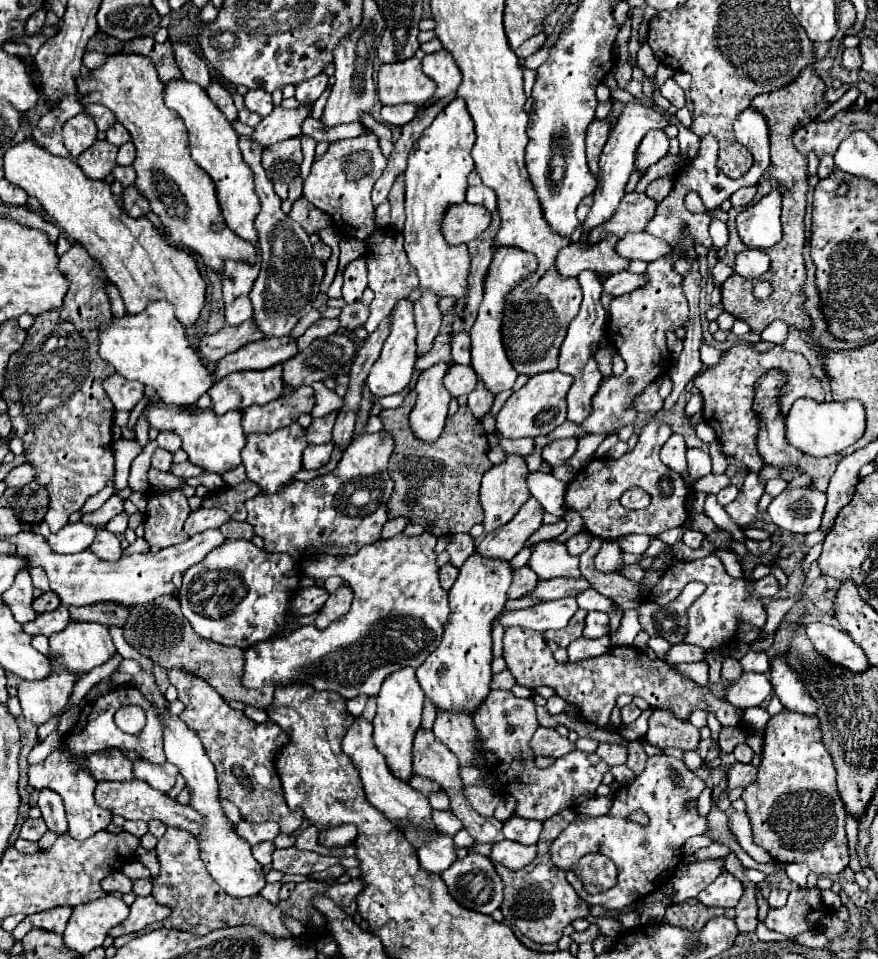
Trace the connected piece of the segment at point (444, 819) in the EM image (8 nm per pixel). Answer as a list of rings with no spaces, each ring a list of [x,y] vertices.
[[[432,810],[432,820],[440,832],[446,832],[448,836],[454,836],[456,830],[462,828],[462,822],[456,820],[456,816],[450,810]]]

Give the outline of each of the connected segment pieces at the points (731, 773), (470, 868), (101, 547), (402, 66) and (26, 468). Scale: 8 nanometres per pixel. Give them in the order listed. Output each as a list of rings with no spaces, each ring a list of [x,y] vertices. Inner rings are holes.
[[[736,762],[728,768],[728,788],[746,788],[748,784],[752,784],[756,780],[756,774],[758,774],[758,768],[754,764],[742,764],[742,762]]]
[[[468,852],[466,858],[456,860],[440,876],[454,900],[468,910],[492,914],[502,904],[502,880],[482,854]]]
[[[102,530],[98,532],[96,540],[92,542],[90,550],[100,558],[100,560],[106,560],[106,562],[116,562],[122,558],[122,548],[120,548],[120,540],[108,532],[108,530]]]
[[[418,58],[382,64],[378,70],[378,96],[382,104],[404,104],[406,100],[428,100],[436,84],[422,72]]]
[[[22,464],[22,466],[12,468],[2,482],[6,486],[26,486],[34,480],[34,474],[36,474],[36,470],[32,468],[32,464]]]

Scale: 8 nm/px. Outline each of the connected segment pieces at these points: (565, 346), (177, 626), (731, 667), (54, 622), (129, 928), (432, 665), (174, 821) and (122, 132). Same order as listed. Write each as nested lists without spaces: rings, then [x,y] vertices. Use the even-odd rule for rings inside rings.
[[[582,272],[578,276],[578,282],[582,286],[584,300],[582,300],[578,316],[572,320],[572,324],[568,328],[566,340],[562,342],[560,366],[558,366],[560,372],[566,372],[566,374],[570,374],[574,378],[574,382],[572,382],[572,386],[568,390],[568,396],[566,396],[566,402],[568,402],[568,422],[574,422],[574,424],[580,424],[590,414],[590,398],[594,396],[594,392],[598,390],[598,384],[602,380],[602,374],[600,374],[598,364],[594,360],[594,350],[598,348],[598,344],[602,340],[602,324],[606,320],[606,312],[604,312],[604,308],[600,304],[602,282],[598,280],[598,274]]]
[[[160,596],[152,602],[146,602],[146,604],[138,604],[130,610],[130,616],[124,624],[124,638],[126,642],[136,648],[142,656],[150,658],[154,664],[166,668],[166,670],[172,670],[172,668],[178,668],[182,672],[190,672],[202,680],[206,680],[212,688],[216,688],[216,692],[224,698],[224,700],[240,700],[248,706],[254,706],[254,708],[266,708],[270,702],[272,702],[272,694],[274,694],[274,688],[264,688],[262,690],[250,690],[246,686],[242,686],[242,672],[244,672],[244,650],[238,648],[238,646],[224,646],[224,644],[218,644],[214,640],[206,640],[202,636],[198,636],[192,628],[190,628],[190,622],[182,616],[180,612],[180,604],[178,604],[178,598],[176,596]]]
[[[726,656],[724,662],[722,662],[722,678],[724,678],[726,682],[734,682],[734,680],[738,680],[742,674],[744,674],[744,670],[742,670],[740,662],[738,662],[736,658]]]
[[[60,604],[56,610],[52,612],[44,612],[44,614],[38,614],[36,620],[32,622],[26,622],[22,624],[22,630],[26,634],[44,634],[44,636],[50,636],[54,632],[60,632],[62,628],[66,628],[70,620],[70,614],[68,614],[68,608],[66,604]]]
[[[138,896],[138,898],[134,900],[134,904],[130,906],[130,916],[128,916],[122,924],[114,926],[114,928],[110,930],[110,936],[116,938],[116,936],[122,936],[122,934],[140,932],[140,930],[146,928],[148,924],[160,922],[160,920],[168,918],[170,912],[172,912],[172,910],[170,910],[168,906],[158,904],[152,896]]]
[[[472,554],[460,568],[460,574],[450,588],[450,622],[444,628],[440,646],[416,670],[418,684],[434,702],[438,712],[474,714],[490,692],[490,662],[492,662],[492,620],[504,610],[508,588],[512,584],[512,566],[506,560]]]
[[[132,780],[132,782],[98,782],[98,786],[96,786],[96,804],[100,808],[110,810],[112,814],[122,816],[124,820],[144,820],[144,822],[148,822],[152,818],[158,818],[158,820],[162,820],[168,826],[186,828],[188,832],[198,836],[200,816],[190,806],[180,806],[176,800],[170,800],[164,792],[158,792],[158,790],[150,788],[150,784],[146,784],[142,780]]]
[[[112,124],[108,130],[106,130],[106,140],[110,142],[110,144],[114,144],[114,146],[122,146],[124,142],[128,142],[130,140],[130,134],[128,134],[128,130],[122,126],[122,124]]]

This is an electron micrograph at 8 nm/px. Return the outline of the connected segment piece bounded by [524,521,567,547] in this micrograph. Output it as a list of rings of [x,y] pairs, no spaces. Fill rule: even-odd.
[[[565,521],[554,524],[543,524],[536,532],[526,541],[524,547],[536,544],[543,540],[551,540],[561,535],[567,528]]]

